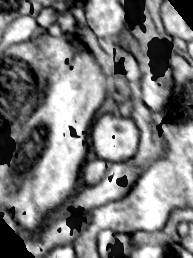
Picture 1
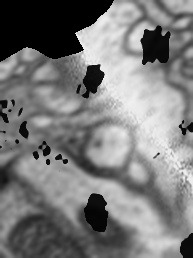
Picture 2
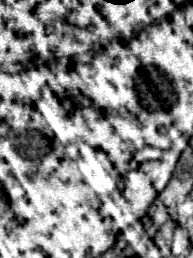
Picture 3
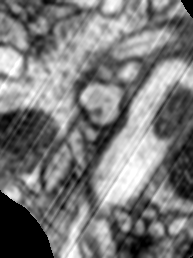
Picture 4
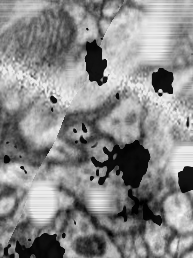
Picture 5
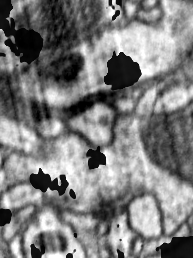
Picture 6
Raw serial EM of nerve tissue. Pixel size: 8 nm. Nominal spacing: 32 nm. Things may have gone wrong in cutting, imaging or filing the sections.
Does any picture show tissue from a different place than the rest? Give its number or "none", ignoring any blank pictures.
3

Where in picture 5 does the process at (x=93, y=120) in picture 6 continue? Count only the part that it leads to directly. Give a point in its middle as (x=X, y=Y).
(x=124, y=122)

